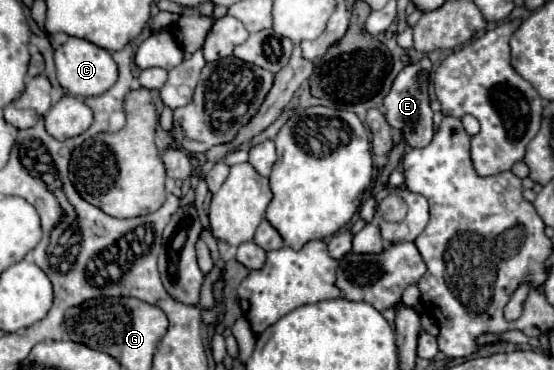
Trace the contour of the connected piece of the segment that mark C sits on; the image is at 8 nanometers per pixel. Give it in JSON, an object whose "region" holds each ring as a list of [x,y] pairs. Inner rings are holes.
{"region":[[[70,36],[60,48],[56,48],[54,62],[56,62],[56,76],[58,76],[60,86],[64,86],[74,96],[84,96],[84,98],[98,96],[106,92],[108,88],[112,88],[114,82],[118,80],[118,68],[110,52],[82,38]]]}

